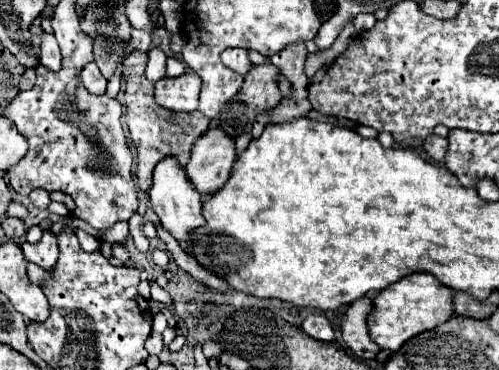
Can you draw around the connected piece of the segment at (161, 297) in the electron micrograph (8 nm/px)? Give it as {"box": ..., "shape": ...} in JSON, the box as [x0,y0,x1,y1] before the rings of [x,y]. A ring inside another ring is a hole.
{"box":[150,281,173,306],"shape":[[[150,281],[150,288],[151,288],[151,299],[162,303],[166,306],[171,306],[173,304],[172,298],[170,295],[161,288],[155,281]]]}

